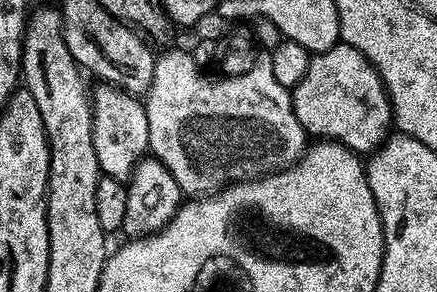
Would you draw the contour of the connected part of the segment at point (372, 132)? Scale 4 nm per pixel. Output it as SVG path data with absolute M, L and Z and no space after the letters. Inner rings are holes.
M339 43L328 51L313 54L308 63L308 71L304 71L304 79L300 79L292 96L296 119L300 119L300 127L304 127L311 138L338 141L356 154L369 155L382 146L391 132L390 96L386 94L376 67L372 67L370 60L360 55L360 51L356 51L356 47L351 45Z

